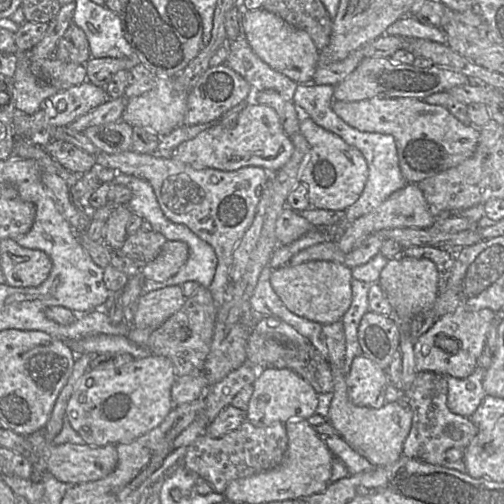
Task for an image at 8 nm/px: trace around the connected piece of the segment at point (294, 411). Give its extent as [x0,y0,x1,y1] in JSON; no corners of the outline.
[246,367,318,427]

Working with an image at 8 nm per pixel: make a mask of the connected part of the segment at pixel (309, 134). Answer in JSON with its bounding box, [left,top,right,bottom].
[299,116,368,211]

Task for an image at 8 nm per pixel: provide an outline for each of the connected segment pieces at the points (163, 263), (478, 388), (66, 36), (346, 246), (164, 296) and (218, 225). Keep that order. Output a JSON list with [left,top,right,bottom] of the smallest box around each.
[[142,240,188,282],[445,345,493,417],[53,23,91,65],[336,183,435,253],[132,285,185,330],[96,150,270,308]]

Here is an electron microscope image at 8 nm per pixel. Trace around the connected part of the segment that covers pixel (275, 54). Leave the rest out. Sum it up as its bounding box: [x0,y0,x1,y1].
[242,7,319,84]

